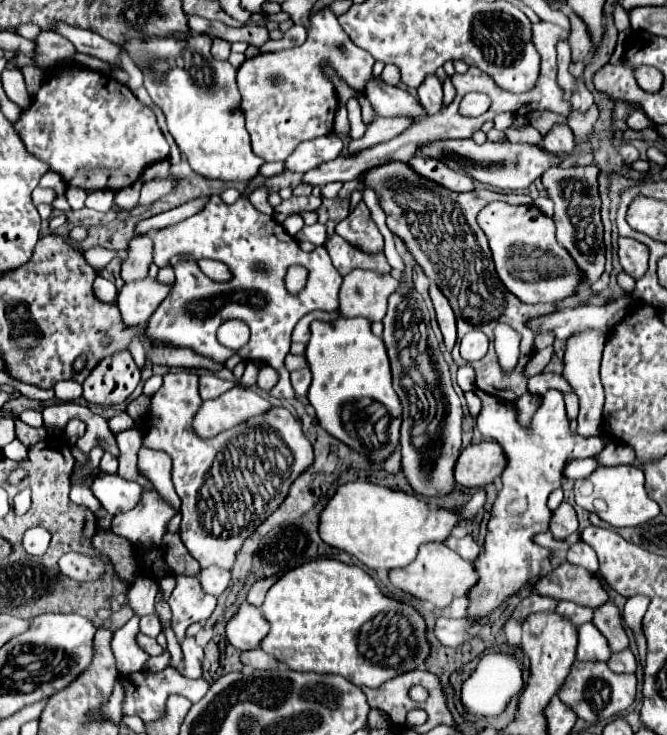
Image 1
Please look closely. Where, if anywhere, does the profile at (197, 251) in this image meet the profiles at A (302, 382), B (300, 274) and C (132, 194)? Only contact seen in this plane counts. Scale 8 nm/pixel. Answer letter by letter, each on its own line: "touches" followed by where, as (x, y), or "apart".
A: touches (291, 385)
B: touches (305, 279)
C: apart

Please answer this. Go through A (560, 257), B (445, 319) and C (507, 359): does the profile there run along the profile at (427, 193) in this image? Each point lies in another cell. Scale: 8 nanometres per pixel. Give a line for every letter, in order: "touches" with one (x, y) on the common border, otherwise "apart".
A: touches (494, 262)
B: touches (445, 298)
C: touches (495, 349)

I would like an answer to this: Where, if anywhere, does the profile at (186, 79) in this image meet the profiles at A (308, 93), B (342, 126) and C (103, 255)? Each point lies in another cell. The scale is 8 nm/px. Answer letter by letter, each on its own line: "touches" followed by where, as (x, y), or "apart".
A: touches (238, 91)
B: apart
C: apart

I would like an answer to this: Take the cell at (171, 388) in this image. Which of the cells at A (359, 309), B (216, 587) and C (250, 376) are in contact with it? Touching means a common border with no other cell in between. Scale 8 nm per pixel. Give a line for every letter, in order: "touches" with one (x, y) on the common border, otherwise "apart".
A: apart
B: touches (216, 565)
C: apart

